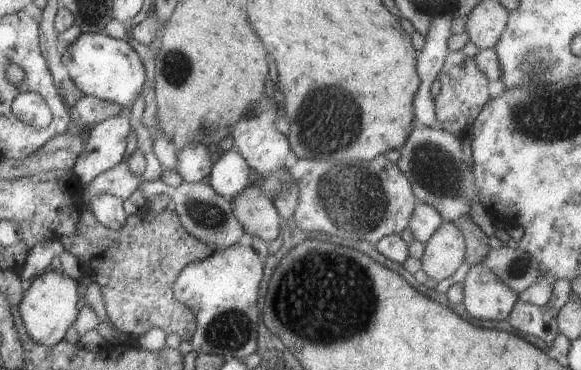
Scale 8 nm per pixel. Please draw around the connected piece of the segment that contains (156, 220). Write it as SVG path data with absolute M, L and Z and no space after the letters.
M145 205L137 213L129 217L129 222L121 230L113 230L103 224L95 214L92 206L86 206L81 220L79 220L79 232L76 236L64 236L61 242L65 244L66 250L73 253L80 263L85 263L102 272L98 281L103 287L104 297L109 309L112 324L125 333L131 340L139 336L145 336L149 330L161 327L176 339L176 341L191 342L198 334L199 319L195 310L183 304L182 300L175 294L175 284L182 275L183 270L189 267L191 262L207 260L213 256L216 250L195 234L191 234L182 216L174 205L169 206L162 212L153 212Z

